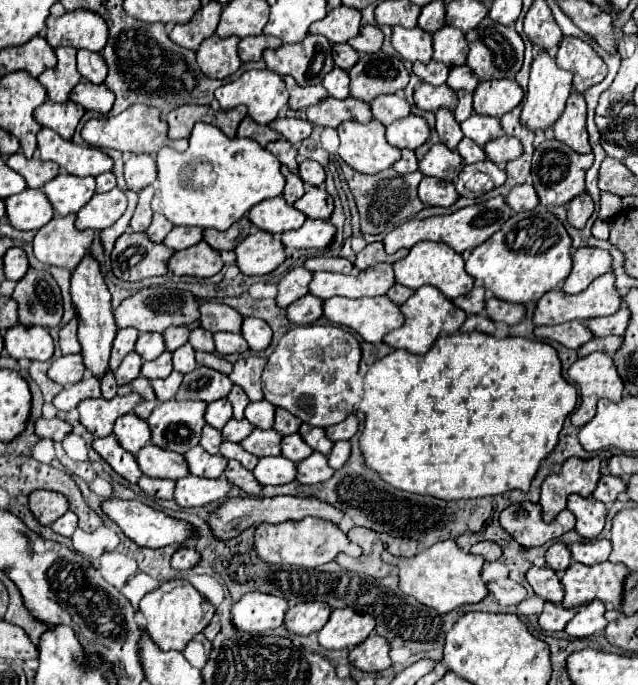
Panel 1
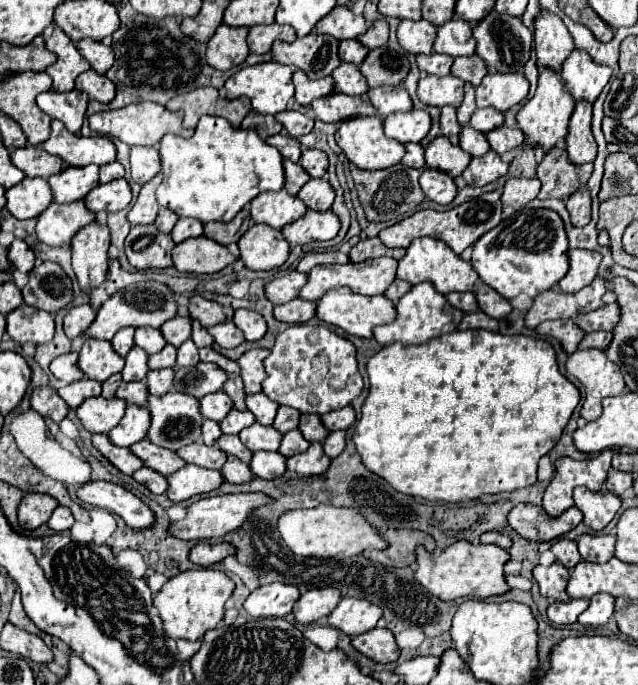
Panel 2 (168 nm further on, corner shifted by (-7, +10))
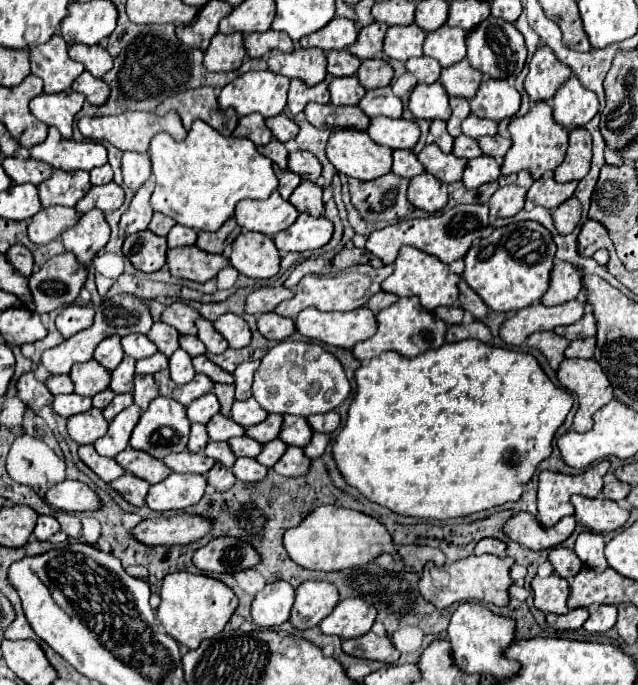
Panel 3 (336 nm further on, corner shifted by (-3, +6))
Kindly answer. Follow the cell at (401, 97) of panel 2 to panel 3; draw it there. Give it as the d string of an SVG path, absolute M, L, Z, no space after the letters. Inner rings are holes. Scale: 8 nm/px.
M390 86L368 90L366 96L360 100L358 108L374 118L374 116L388 116L388 118L400 118L402 116L402 100L394 96Z

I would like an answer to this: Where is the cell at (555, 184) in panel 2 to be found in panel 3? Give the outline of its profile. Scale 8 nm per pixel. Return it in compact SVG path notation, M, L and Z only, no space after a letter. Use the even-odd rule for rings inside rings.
M540 178L530 186L530 190L526 194L524 210L532 210L534 206L544 206L548 210L554 210L572 196L576 186L578 186L578 182L558 184L554 178Z

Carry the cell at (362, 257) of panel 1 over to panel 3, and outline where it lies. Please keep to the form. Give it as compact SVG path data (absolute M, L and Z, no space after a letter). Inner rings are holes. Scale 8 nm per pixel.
M342 248L334 258L332 258L332 266L338 270L346 270L350 266L356 264L368 264L372 268L380 268L382 262L370 254L366 248Z

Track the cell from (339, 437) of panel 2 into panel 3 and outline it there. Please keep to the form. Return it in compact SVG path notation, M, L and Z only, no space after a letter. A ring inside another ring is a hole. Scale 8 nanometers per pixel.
M314 432L314 434L312 434L312 440L308 442L308 446L304 446L304 454L306 454L310 460L320 458L320 456L324 454L328 442L330 442L328 434L318 434L318 432Z

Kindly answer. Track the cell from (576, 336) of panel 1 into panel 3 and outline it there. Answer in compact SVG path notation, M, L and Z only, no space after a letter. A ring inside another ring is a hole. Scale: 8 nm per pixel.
M534 332L532 336L528 336L528 346L540 350L546 356L550 368L558 370L560 362L564 360L564 350L568 346L568 340L554 332Z

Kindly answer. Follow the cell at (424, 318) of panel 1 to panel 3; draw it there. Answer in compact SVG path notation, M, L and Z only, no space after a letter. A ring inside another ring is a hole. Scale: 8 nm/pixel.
M400 298L392 306L378 312L378 330L372 338L356 344L352 354L356 360L372 360L382 352L398 352L404 358L414 358L426 350L440 348L444 344L446 322L442 322L434 312L428 312L420 306L418 298Z

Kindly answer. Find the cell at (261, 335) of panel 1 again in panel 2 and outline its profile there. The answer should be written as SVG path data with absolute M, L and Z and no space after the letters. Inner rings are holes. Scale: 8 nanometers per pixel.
M244 308L236 310L232 322L244 332L244 338L250 340L250 342L260 340L266 334L266 330L268 330L264 316L254 312L254 310L244 310Z

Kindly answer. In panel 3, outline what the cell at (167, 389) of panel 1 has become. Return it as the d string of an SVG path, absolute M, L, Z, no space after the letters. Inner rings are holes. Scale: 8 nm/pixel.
M134 376L134 404L140 406L140 410L146 410L150 400L158 396L158 388L156 388L156 382L152 376Z

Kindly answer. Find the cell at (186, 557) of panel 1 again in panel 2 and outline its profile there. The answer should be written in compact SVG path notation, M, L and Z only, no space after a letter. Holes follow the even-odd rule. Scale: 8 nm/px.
M198 542L192 550L190 550L190 560L196 564L196 566L212 566L216 562L220 562L222 558L226 556L232 556L236 550L232 544L226 544L226 542L216 542L216 544L210 544L210 542Z

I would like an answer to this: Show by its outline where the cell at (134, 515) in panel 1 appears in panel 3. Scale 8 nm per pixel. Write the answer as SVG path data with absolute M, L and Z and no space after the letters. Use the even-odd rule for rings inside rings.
M76 480L58 482L46 492L44 498L52 508L58 508L64 512L82 512L82 510L100 508L100 498L86 484Z

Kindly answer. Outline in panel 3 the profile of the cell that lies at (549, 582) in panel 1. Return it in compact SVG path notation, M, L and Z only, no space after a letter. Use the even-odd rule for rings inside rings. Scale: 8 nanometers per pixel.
M552 574L548 578L540 578L536 576L532 580L532 590L534 590L534 604L538 610L542 610L544 614L552 612L552 614L566 614L568 606L568 582L564 578L560 578L558 574Z

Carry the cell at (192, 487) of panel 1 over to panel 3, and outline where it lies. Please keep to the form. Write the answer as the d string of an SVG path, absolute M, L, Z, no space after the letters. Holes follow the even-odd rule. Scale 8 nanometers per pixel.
M172 472L160 484L150 486L146 506L156 512L184 510L200 502L206 490L206 478L200 474L176 474Z

